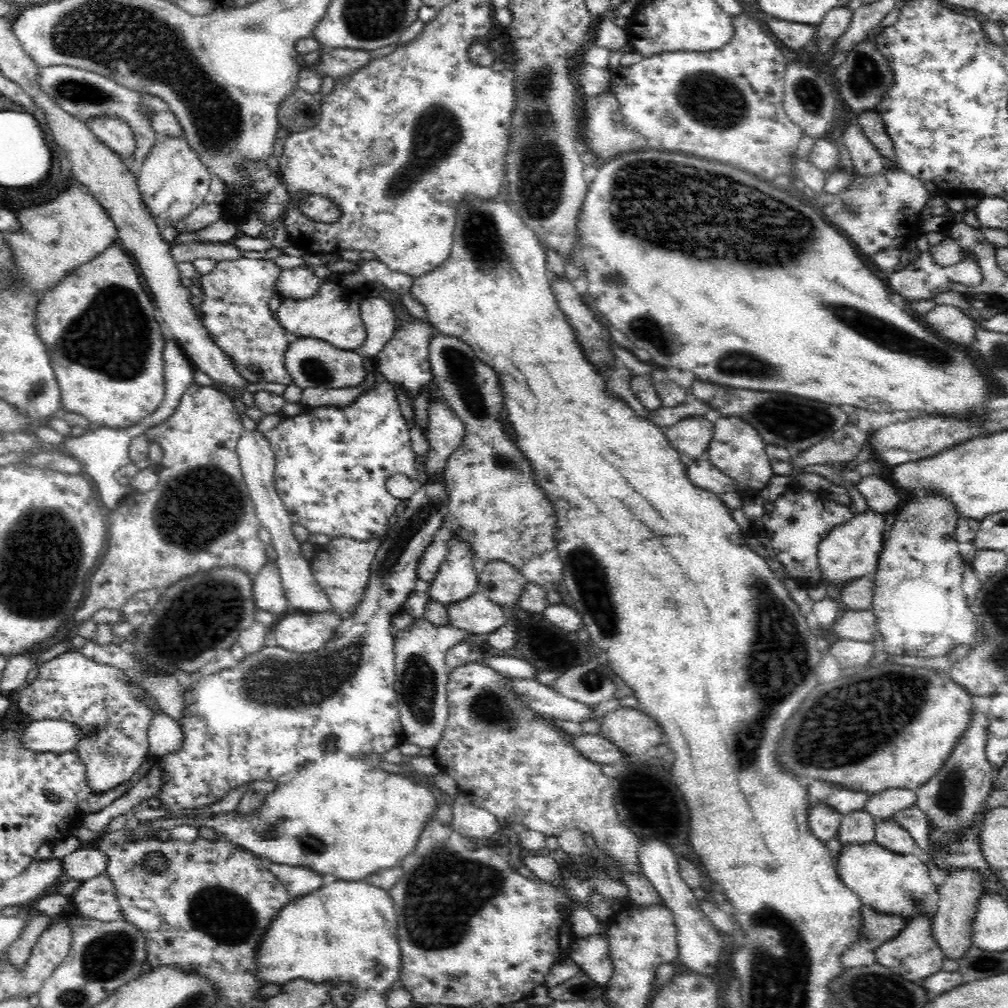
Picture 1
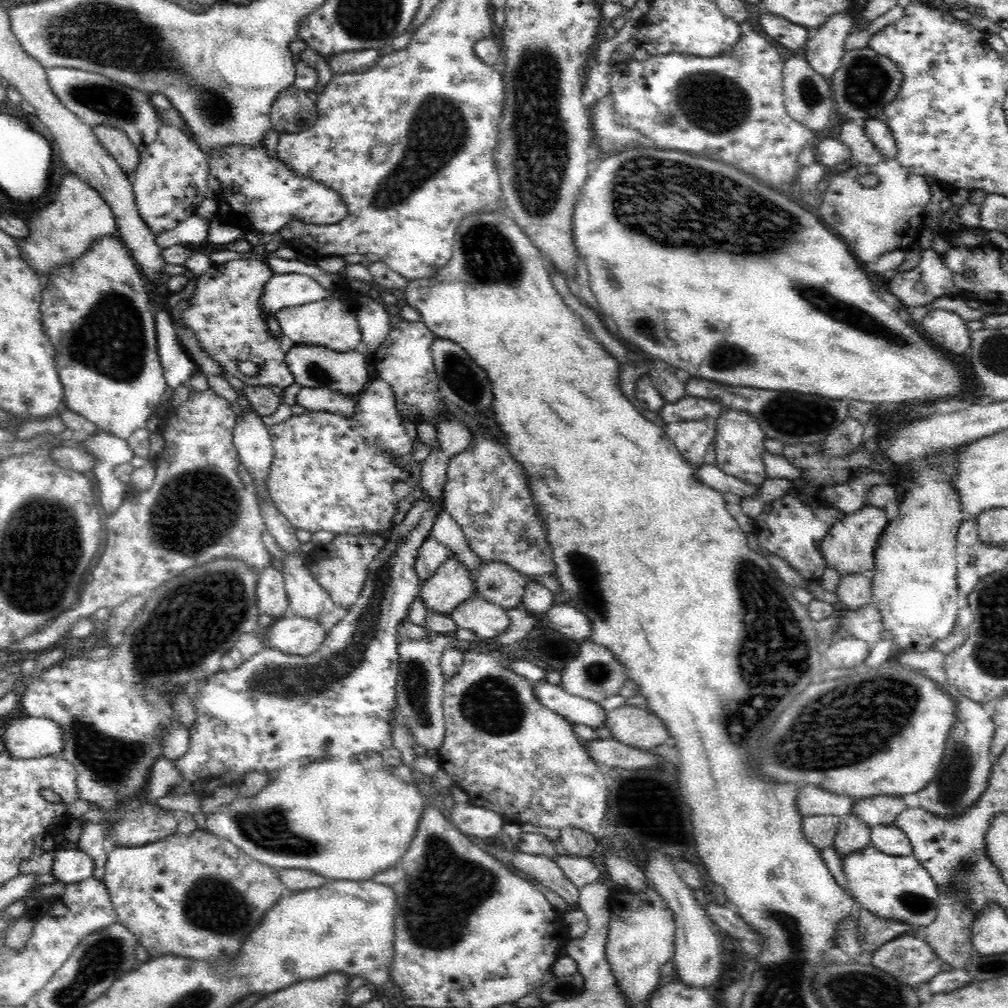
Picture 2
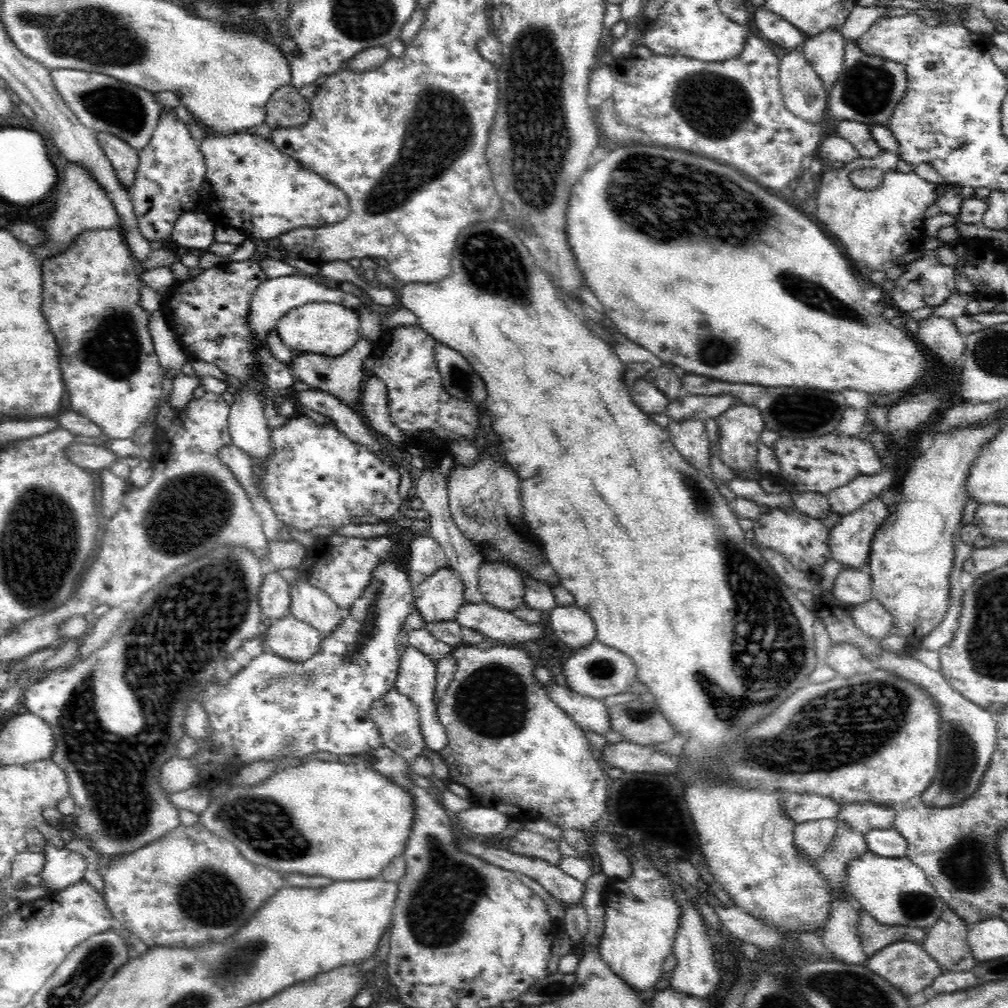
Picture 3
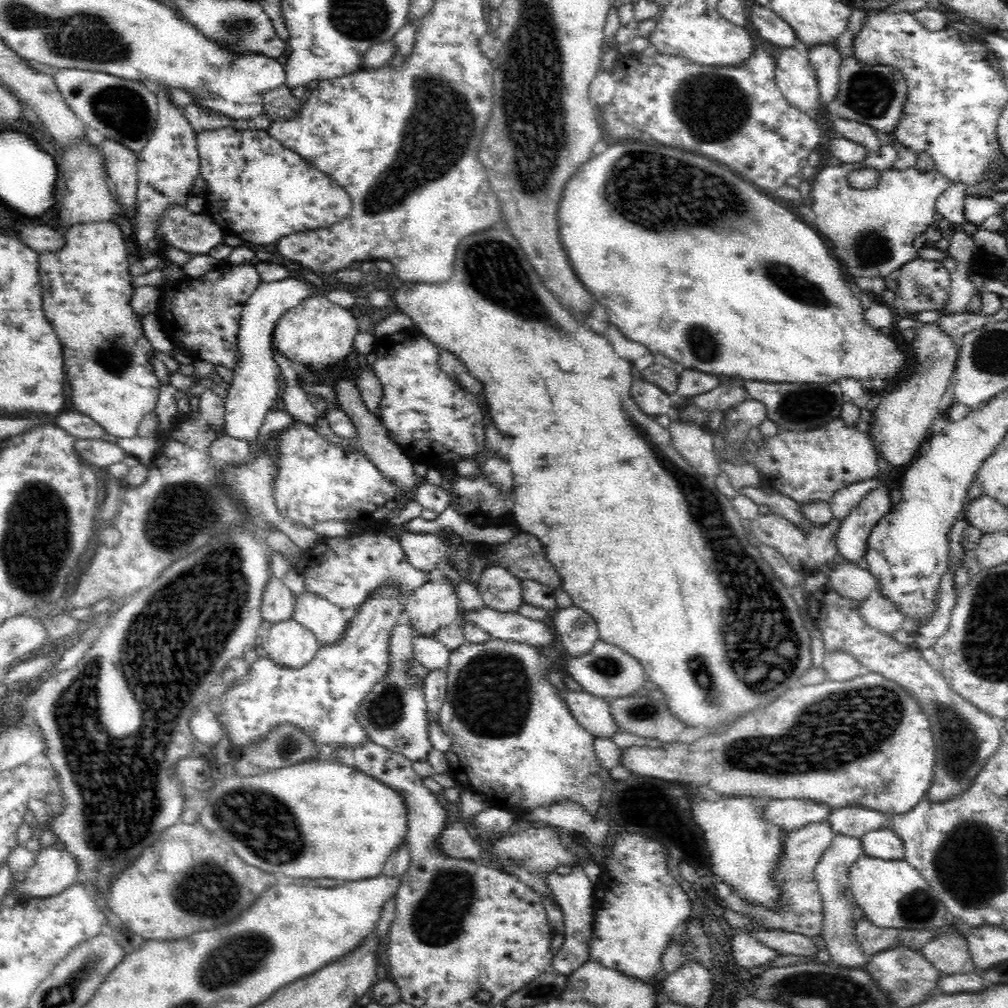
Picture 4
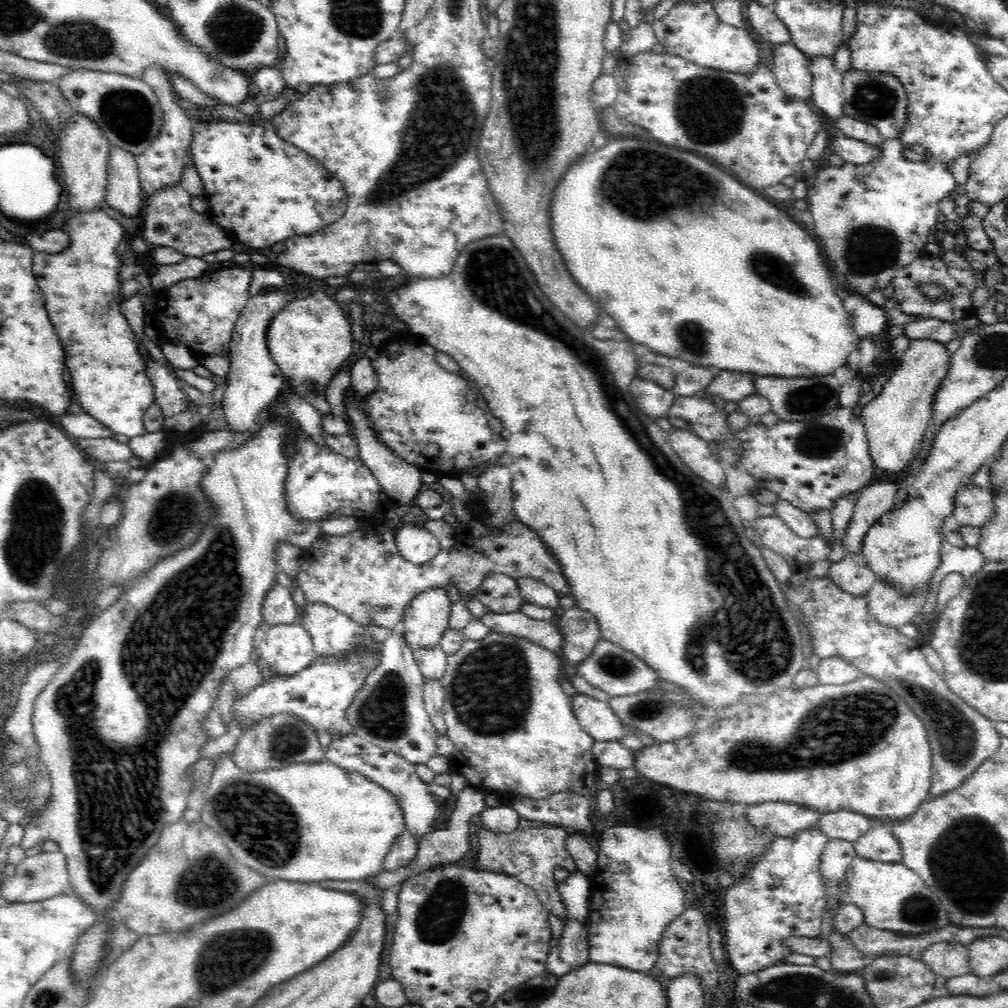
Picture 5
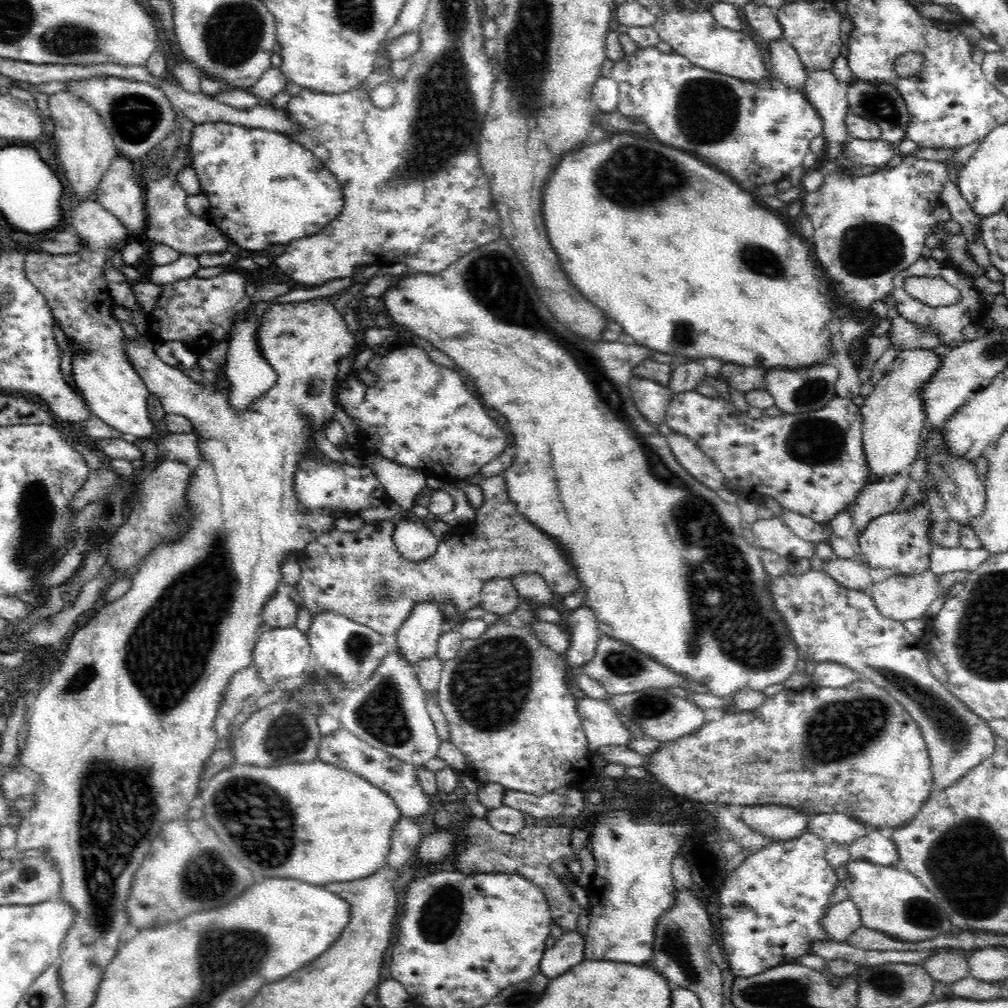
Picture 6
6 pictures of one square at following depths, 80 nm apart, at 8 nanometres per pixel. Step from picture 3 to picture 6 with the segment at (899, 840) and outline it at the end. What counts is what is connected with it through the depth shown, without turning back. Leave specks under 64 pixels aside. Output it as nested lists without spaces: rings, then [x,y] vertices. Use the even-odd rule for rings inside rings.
[[[867,829],[864,836],[848,844],[850,861],[860,860],[882,866],[896,865],[899,852],[896,843],[882,835],[880,829]]]

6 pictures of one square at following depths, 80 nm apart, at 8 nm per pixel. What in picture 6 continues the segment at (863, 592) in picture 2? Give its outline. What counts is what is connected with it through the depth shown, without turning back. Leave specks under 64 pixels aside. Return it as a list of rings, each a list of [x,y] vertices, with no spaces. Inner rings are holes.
[[[852,559],[830,560],[823,564],[823,570],[838,585],[851,590],[865,591],[873,584],[870,567],[866,563],[858,564]]]

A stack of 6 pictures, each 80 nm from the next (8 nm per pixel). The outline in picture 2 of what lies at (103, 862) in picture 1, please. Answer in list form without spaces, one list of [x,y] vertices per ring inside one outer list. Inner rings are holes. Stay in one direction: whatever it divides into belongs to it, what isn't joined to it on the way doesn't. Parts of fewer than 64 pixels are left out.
[[[78,848],[59,850],[52,862],[51,874],[66,885],[86,880],[94,874],[94,858]]]

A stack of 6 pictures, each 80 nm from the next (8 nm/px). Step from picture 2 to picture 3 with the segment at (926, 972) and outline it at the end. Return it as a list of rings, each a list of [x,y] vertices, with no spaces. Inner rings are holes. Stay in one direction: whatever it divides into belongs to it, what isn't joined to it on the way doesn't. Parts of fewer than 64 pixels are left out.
[[[898,941],[889,944],[868,957],[864,964],[873,973],[884,977],[885,982],[890,983],[896,989],[900,989],[908,998],[927,986],[931,986],[934,979],[942,974],[942,967],[926,952],[923,943],[916,941]]]

